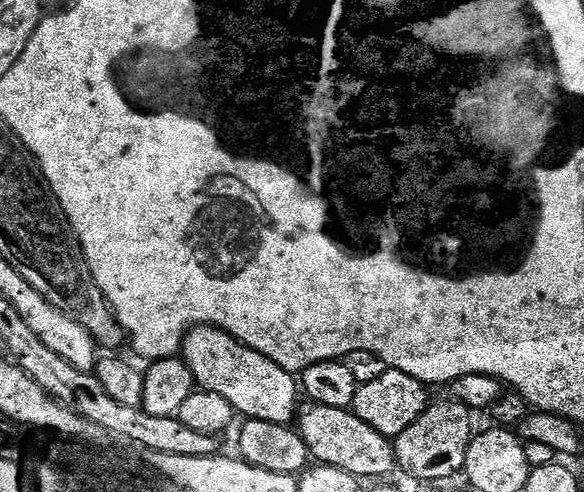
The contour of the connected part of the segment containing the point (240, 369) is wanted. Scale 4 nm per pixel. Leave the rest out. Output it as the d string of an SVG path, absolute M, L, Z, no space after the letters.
M194 326L185 335L183 357L191 368L194 383L202 390L219 392L242 419L267 420L280 426L288 426L294 421L299 410L298 379L267 356L244 346L227 331L217 326Z

